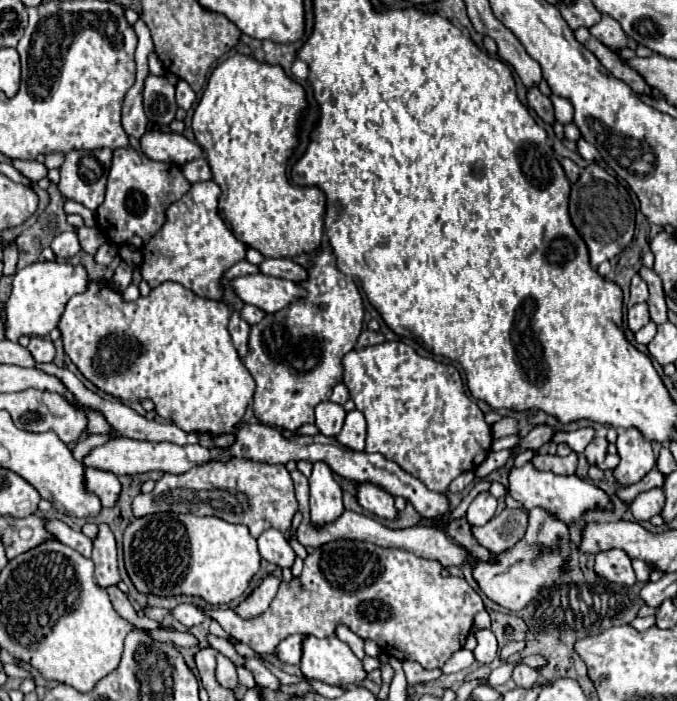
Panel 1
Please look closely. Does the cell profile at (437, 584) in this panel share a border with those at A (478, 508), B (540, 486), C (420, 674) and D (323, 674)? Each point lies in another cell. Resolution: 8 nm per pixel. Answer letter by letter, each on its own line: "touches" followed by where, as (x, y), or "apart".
A: apart
B: apart
C: touches (421, 665)
D: touches (320, 637)

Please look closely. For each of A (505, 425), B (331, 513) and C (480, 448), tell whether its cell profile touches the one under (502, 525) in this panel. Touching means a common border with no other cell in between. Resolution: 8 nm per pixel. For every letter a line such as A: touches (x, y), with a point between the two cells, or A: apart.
A: apart
B: apart
C: apart

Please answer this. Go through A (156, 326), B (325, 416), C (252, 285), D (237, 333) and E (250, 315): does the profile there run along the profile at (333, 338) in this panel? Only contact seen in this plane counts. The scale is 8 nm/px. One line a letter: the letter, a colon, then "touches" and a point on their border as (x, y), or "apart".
A: touches (252, 379)
B: touches (315, 407)
C: touches (293, 301)
D: touches (247, 343)
E: touches (258, 321)

